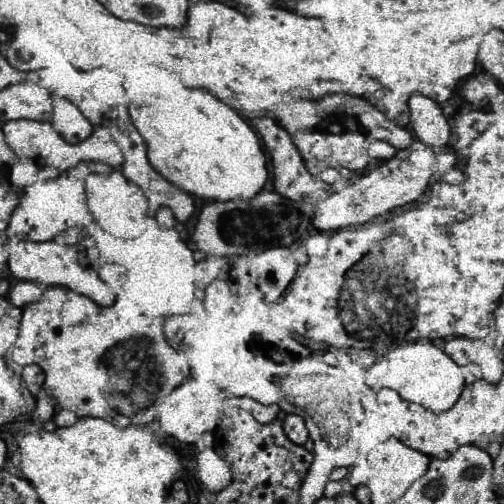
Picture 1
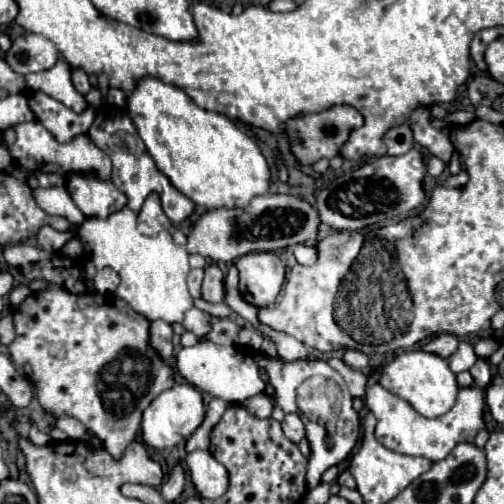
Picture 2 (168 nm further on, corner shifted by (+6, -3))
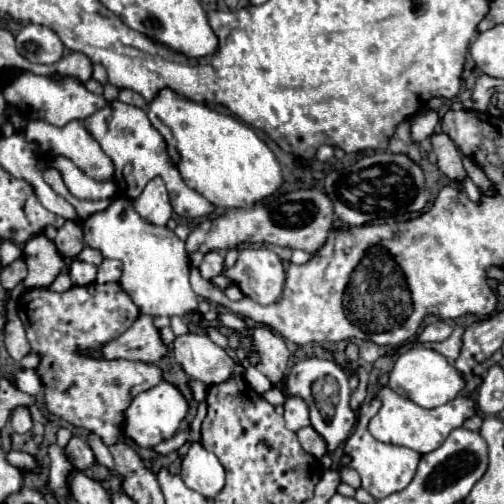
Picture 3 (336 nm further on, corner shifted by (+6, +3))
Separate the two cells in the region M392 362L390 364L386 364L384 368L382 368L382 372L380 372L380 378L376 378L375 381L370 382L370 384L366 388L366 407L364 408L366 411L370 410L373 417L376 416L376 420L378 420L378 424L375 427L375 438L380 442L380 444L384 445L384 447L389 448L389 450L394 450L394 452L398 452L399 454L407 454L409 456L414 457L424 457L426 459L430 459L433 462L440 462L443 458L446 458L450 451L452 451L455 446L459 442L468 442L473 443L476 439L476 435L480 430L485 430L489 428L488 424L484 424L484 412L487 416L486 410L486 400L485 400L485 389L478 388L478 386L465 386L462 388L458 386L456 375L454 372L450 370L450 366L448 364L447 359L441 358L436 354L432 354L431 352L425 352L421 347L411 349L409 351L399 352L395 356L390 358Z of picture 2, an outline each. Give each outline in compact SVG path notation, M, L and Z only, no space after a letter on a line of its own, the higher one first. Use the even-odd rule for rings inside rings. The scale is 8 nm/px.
M418 347L399 352L390 360L392 362L382 368L380 378L376 378L375 382L381 384L392 394L406 400L418 414L429 419L437 418L446 414L454 406L458 396L458 383L456 375L450 370L447 359L425 352Z
M375 381L370 382L366 388L366 411L370 410L373 417L376 416L378 424L375 427L375 438L399 454L407 454L414 457L424 457L433 462L440 462L446 458L459 442L473 443L480 430L489 428L484 424L484 412L487 416L485 389L478 386L458 386L458 396L454 406L437 418L425 418L418 414L406 400L383 388Z

